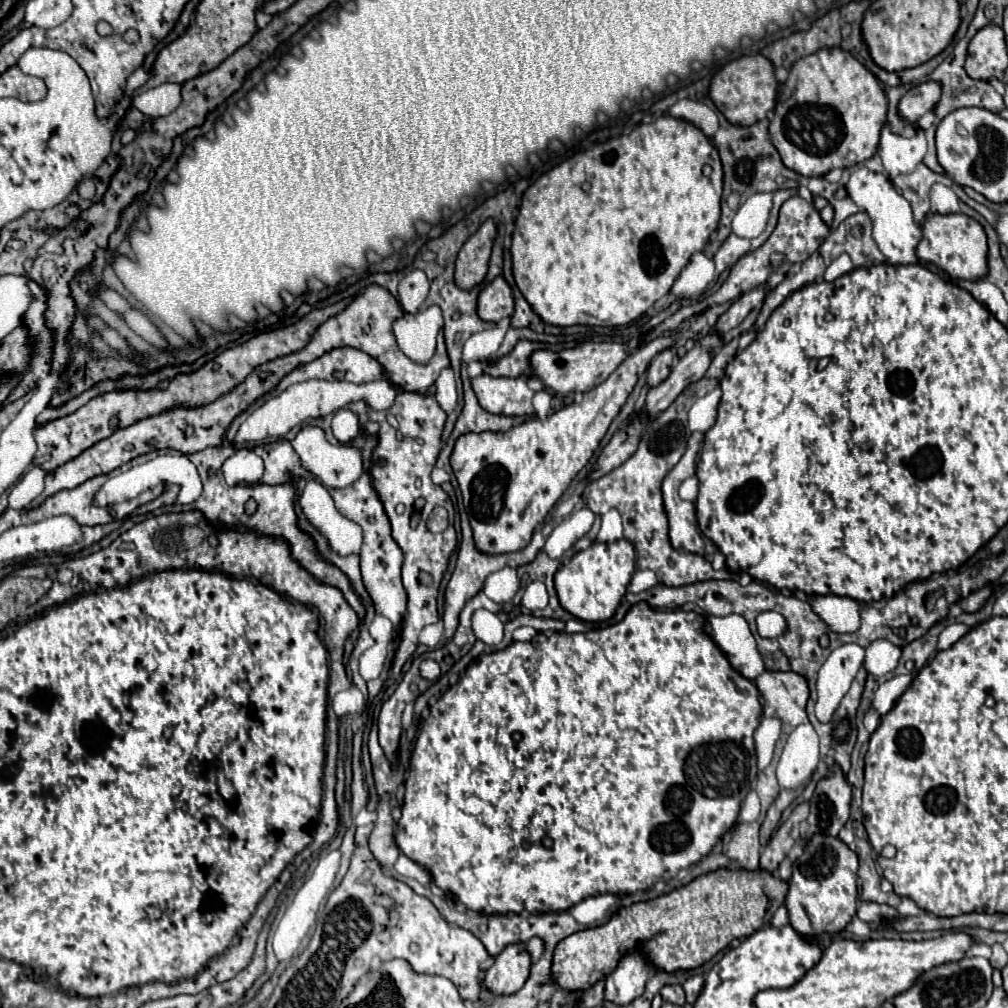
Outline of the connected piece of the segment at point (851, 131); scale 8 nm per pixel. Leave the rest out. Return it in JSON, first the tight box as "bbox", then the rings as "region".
{"bbox":[770,47,888,177],"region":[[[840,47],[820,49],[808,57],[798,59],[786,83],[782,85],[782,97],[774,109],[774,119],[770,121],[772,143],[778,149],[782,163],[806,177],[826,175],[830,169],[846,167],[846,155],[854,153],[856,161],[866,161],[876,153],[878,147],[878,129],[886,121],[888,101],[878,79],[860,63],[850,51]]]}

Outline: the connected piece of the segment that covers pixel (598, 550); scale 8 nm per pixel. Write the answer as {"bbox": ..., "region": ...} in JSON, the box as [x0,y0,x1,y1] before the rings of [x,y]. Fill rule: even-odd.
{"bbox":[554,539,636,621],"region":[[[618,539],[612,543],[594,541],[588,549],[578,551],[566,565],[554,575],[554,587],[560,605],[582,621],[606,621],[614,615],[632,573],[636,571],[636,553],[630,541]]]}

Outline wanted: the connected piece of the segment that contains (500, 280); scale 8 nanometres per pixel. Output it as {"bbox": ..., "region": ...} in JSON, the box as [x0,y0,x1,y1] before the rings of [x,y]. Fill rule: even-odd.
{"bbox":[478,275,514,323],"region":[[[500,275],[492,283],[488,283],[478,297],[478,315],[484,321],[498,323],[504,317],[514,313],[514,295],[506,279]]]}

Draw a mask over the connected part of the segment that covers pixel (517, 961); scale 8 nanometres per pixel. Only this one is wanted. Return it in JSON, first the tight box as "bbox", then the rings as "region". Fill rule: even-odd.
{"bbox":[482,943,530,995],"region":[[[522,943],[508,945],[498,957],[494,957],[492,967],[486,971],[482,983],[494,995],[512,995],[522,989],[530,971],[530,955]]]}

